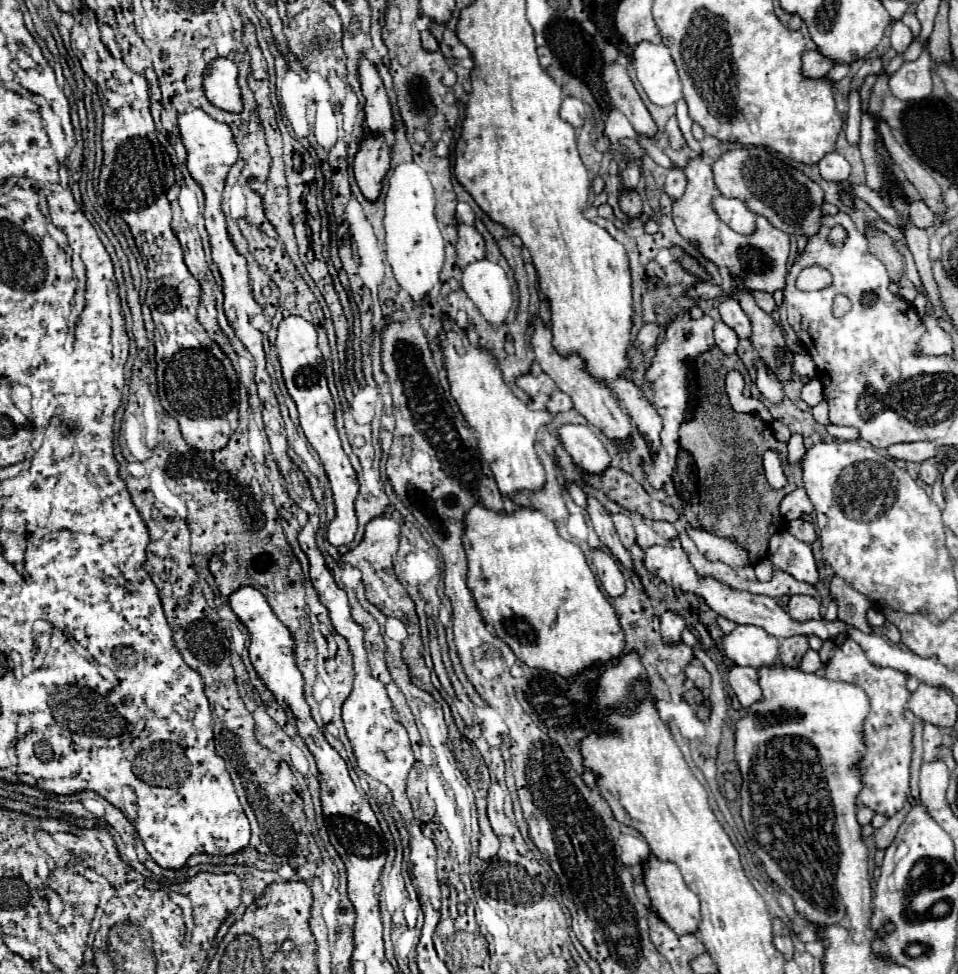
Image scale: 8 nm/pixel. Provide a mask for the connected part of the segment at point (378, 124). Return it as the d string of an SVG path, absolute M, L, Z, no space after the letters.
M366 58L360 60L360 82L362 92L366 98L366 124L374 136L384 136L388 132L394 132L394 114L388 100L388 94L384 90L384 84L378 76L378 70L374 64L370 64Z

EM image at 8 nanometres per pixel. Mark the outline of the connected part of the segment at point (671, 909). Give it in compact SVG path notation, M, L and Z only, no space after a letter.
M654 856L648 860L646 866L648 866L648 872L644 876L644 886L648 890L652 906L656 908L656 914L676 934L694 934L698 930L698 924L700 924L700 902L698 902L698 896L684 884L678 866L672 862L660 862Z

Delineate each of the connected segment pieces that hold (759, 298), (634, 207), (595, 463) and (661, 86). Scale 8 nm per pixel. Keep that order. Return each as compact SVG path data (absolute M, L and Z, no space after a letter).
M754 292L754 298L756 298L756 304L764 310L764 312L772 312L776 308L776 302L774 298L768 294L768 292Z
M620 190L620 208L628 214L628 216L640 216L642 214L642 200L638 196L636 190Z
M564 424L560 430L560 440L564 448L570 452L572 460L588 474L602 474L612 458L606 452L600 438L588 426Z
M640 42L634 48L634 68L644 92L654 104L672 106L682 98L682 82L664 44Z

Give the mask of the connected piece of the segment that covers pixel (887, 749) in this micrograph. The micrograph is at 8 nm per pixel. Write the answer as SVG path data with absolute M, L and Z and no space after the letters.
M850 638L840 644L826 664L826 678L852 682L866 690L872 710L864 724L864 734L868 742L868 754L864 756L864 788L860 792L860 804L880 812L884 816L892 816L902 810L906 802L906 794L910 792L910 762L912 762L912 730L916 724L916 716L908 710L906 702L910 692L906 688L906 674L900 674L892 668L878 668L868 662L864 650Z

